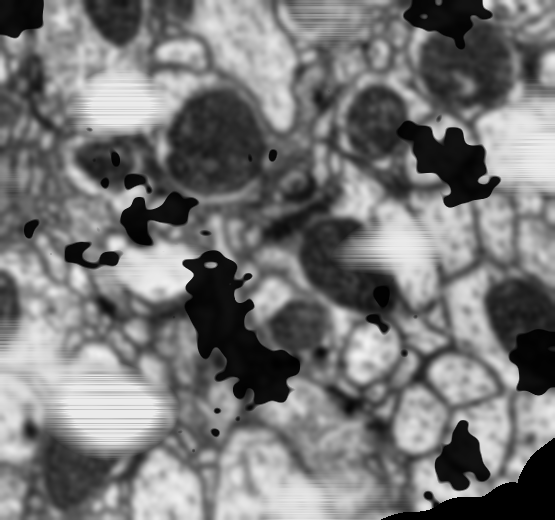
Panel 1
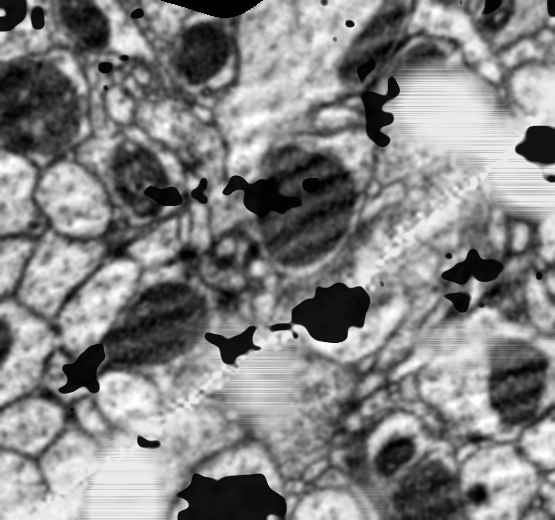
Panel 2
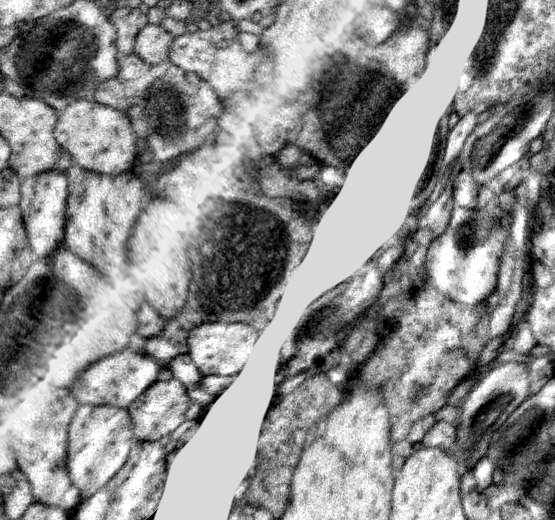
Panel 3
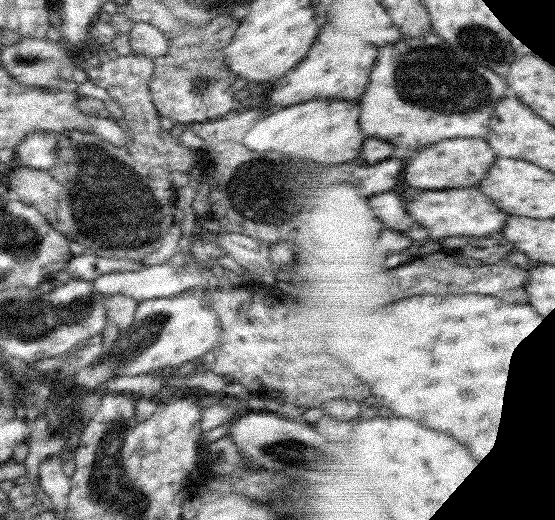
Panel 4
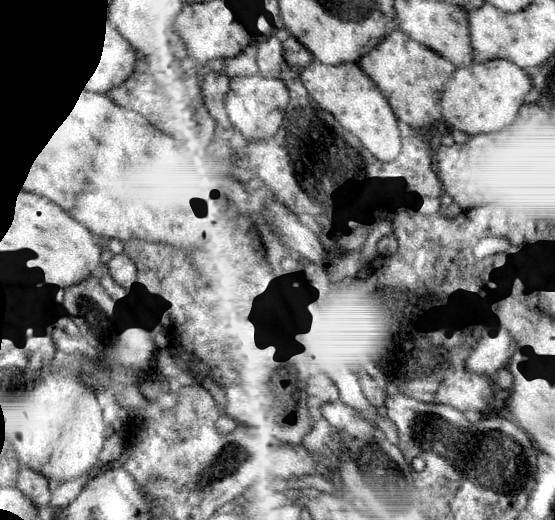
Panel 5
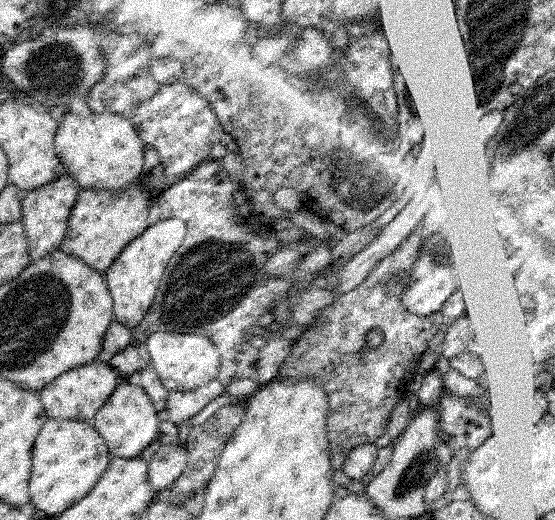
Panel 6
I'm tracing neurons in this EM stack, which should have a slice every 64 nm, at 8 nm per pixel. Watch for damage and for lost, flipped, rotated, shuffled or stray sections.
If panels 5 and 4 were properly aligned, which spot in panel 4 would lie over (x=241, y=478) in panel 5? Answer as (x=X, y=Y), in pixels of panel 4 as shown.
(x=90, y=442)

